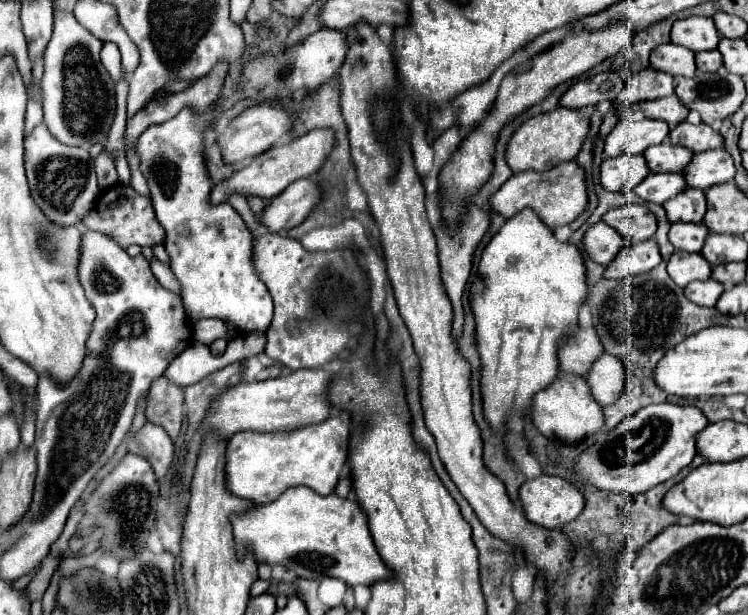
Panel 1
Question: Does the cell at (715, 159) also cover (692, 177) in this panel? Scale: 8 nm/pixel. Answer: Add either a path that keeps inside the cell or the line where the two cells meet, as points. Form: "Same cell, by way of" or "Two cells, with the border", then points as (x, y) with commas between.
Same cell, by way of (700, 173)

